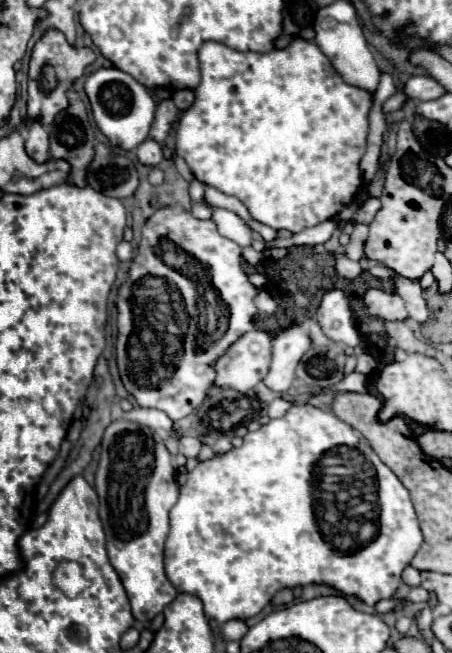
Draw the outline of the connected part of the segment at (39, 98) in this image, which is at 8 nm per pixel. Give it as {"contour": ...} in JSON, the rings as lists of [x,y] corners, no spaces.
{"contour":[[[56,29],[48,31],[32,49],[30,73],[28,73],[28,119],[44,121],[50,125],[54,117],[68,107],[66,91],[76,77],[84,75],[84,67],[94,63],[96,55],[92,49],[76,49],[66,43],[64,35]]]}

